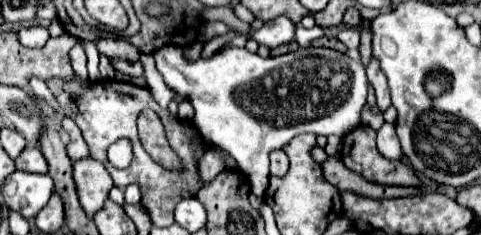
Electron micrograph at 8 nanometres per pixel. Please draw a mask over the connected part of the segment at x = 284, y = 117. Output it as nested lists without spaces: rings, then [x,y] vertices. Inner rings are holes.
[[[162,46],[154,54],[156,68],[162,74],[164,82],[184,100],[188,100],[194,110],[194,126],[202,134],[204,142],[210,146],[220,146],[226,150],[238,164],[238,168],[246,174],[252,194],[258,198],[264,196],[268,188],[268,154],[272,150],[280,150],[294,136],[310,132],[322,136],[344,136],[348,130],[360,126],[360,112],[366,104],[368,96],[368,78],[362,62],[354,62],[346,54],[332,48],[298,48],[296,52],[276,56],[276,58],[260,58],[258,54],[248,52],[246,48],[226,48],[216,52],[208,60],[188,62],[182,56],[180,46]]]

